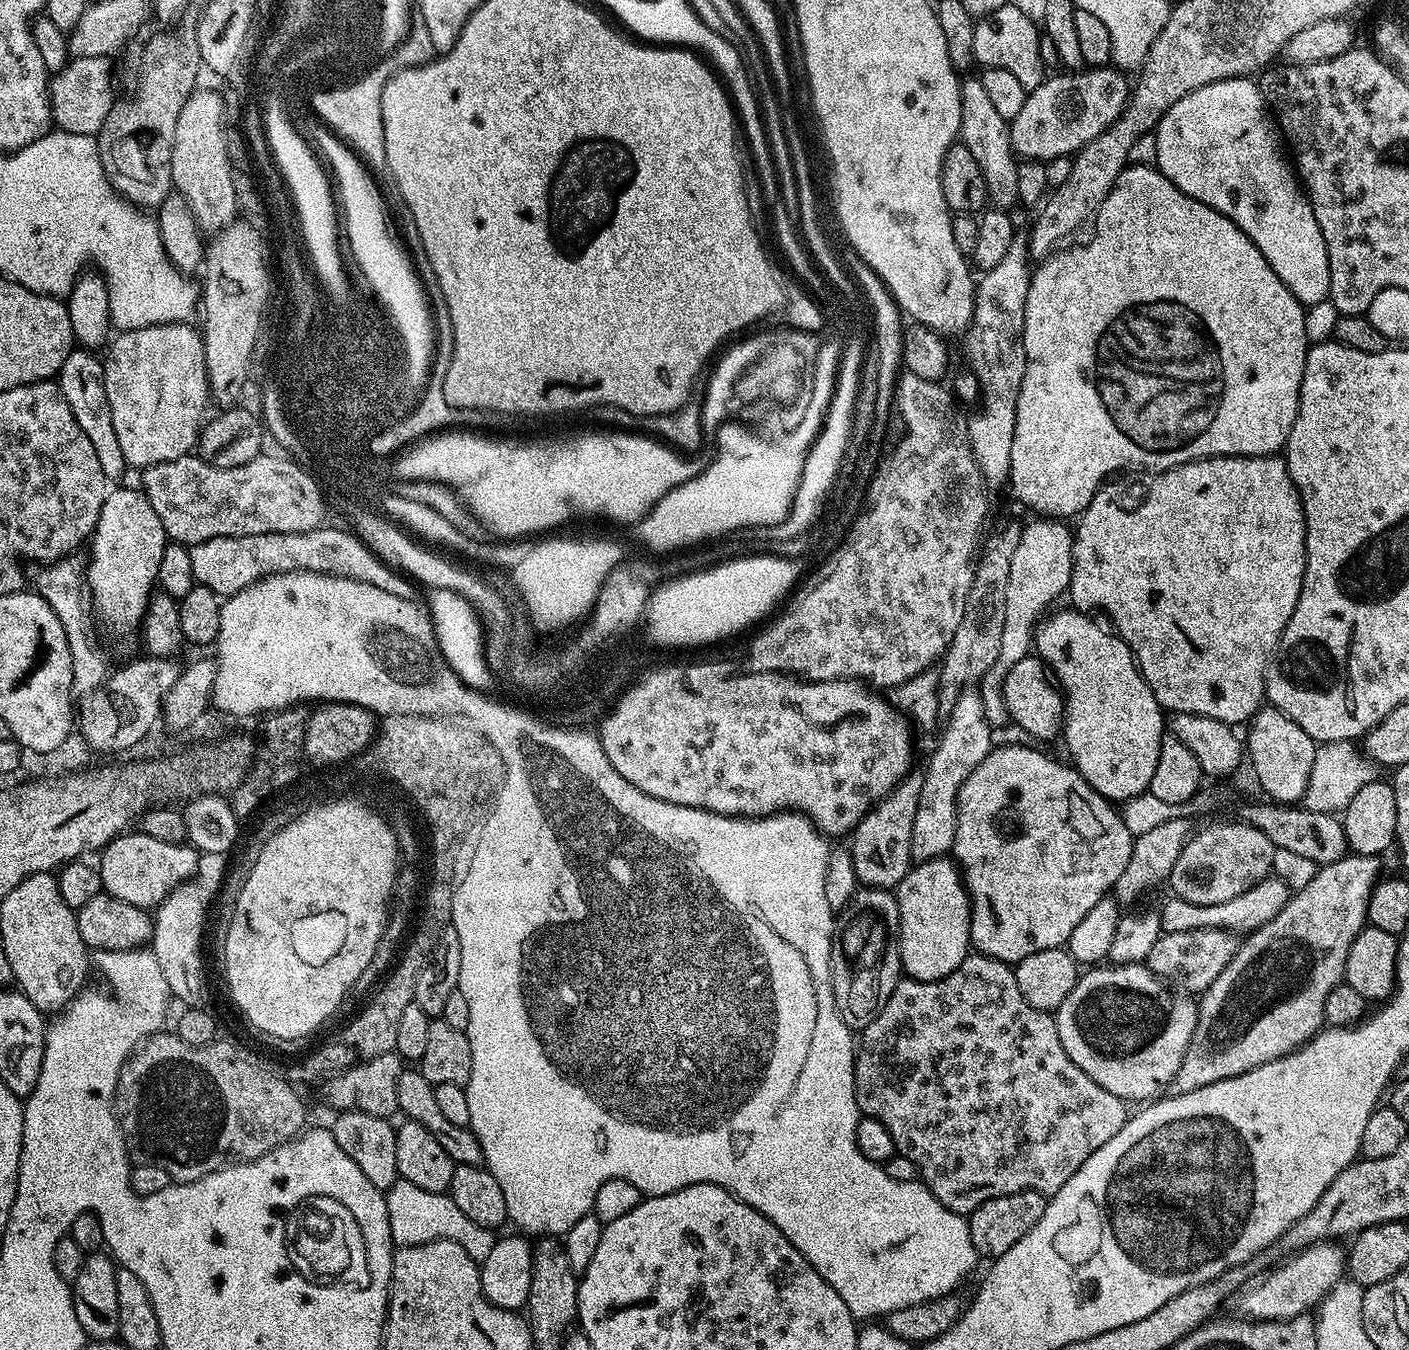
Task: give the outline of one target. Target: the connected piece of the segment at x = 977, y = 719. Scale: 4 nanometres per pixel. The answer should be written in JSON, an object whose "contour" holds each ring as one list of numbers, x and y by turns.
{"contour":[[969,686,960,693,960,697,954,702,954,706,946,713,942,729,944,733,928,760,928,768,923,769,924,781,922,782,922,794,918,796,918,814,914,814,914,834,910,838,913,861,932,860,935,856,948,856,954,846,954,830,956,829,956,803,960,797,960,787,966,782,966,778,986,758,994,745,991,742,991,734,994,731,989,717,986,715,986,704,976,693,975,687]]}

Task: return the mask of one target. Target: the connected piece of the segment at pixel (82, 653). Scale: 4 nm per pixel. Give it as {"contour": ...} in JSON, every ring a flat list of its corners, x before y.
{"contour":[[73,554,64,557,63,560,57,560,55,564,40,566,36,571,36,584,34,591,40,595,50,606,50,610,54,610,54,614,58,614,58,622,62,622,62,630,66,630,66,642,70,646,70,658,72,659,72,691,76,694,83,694,94,690,98,685,104,683,110,675,110,667,108,668,108,656,100,649,100,644,96,641,96,632,92,629,92,624,88,621,88,612,84,609,84,600,86,604,86,580,85,565,80,564,79,555]]}

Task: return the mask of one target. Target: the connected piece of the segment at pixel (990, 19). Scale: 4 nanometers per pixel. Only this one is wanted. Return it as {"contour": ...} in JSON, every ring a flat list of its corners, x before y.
{"contour":[[1005,2,994,14,982,16,976,20,976,29,974,30,974,46,972,47,973,61,981,69,1001,68,1007,70,1009,74,1014,74,1018,82,1029,90,1038,87,1046,77,1046,67,1042,62,1041,55,1038,52,1039,38,1041,29,1012,2]]}

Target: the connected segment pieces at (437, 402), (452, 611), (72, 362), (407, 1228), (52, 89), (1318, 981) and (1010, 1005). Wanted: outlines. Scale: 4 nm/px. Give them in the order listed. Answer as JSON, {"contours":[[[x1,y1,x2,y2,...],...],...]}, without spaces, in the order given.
{"contours":[[[433,279,430,286,430,320,435,329,435,343,440,347,440,356,436,356,436,362,433,364,432,376,429,378,429,386,422,400,410,411,409,417,400,424,400,427,394,428,384,436,379,436,373,447,376,451,384,452,388,458,391,458,401,450,413,445,425,436,433,435,437,430,448,430,452,424,448,421,448,401,444,394,444,379,446,370,450,370,450,358,454,354,454,330,450,322,450,310,446,306,446,294,442,294,442,282]],[[430,588,427,593,426,611,432,621,441,654,446,658,448,665,452,660,456,662,453,670,468,687,476,691,485,691,492,680,492,673,487,666,484,653,485,640,478,640,478,631,484,626,477,611,469,600,450,589]],[[79,346,73,347,66,362,62,362,58,383,66,402,70,402,70,411,74,413,78,426,82,426,86,438,90,438,90,443,94,446,94,454,98,454,102,474,106,474,110,482,119,481,116,479,126,471,126,465,118,443,118,434,114,434,114,418,110,418,110,402,106,399,103,359,95,351]],[[398,1178,392,1186,386,1189,384,1201,388,1211,393,1245,405,1248,435,1240,449,1240,458,1242,458,1246,462,1246,468,1251,468,1257,477,1262,485,1260,489,1256,490,1250,494,1250,498,1239,497,1233,493,1229,483,1228,470,1222,470,1218,466,1218,466,1214,462,1214,462,1210,458,1210,451,1195,430,1190,418,1190,418,1186,414,1186,414,1182,406,1182]],[[107,56,72,58,61,72,51,77,48,97,52,118,59,131,96,136,102,130,102,122,106,122,106,114,110,114,114,103,111,62]],[[1349,854,1332,864,1317,867,1314,878,1310,879,1306,887,1293,891,1289,895,1284,909,1270,922,1266,922,1266,926,1262,926,1251,933,1245,939,1248,940,1245,944,1243,941,1237,947,1230,966,1226,966,1226,970,1222,970,1222,974,1218,974,1218,978,1214,978,1214,982,1210,982,1208,989,1199,997,1196,1010,1196,1029,1192,1035,1192,1045,1190,1045,1188,1053,1184,1056,1184,1061,1178,1070,1178,1074,1172,1079,1170,1088,1173,1093,1198,1090,1202,1086,1210,1086,1214,1082,1222,1082,1226,1078,1234,1078,1235,1076,1246,1074,1266,1062,1274,1062,1286,1054,1297,1052,1305,1042,1311,1040,1317,1032,1325,1027,1324,1006,1326,1004,1326,994,1330,994,1330,990,1334,990,1334,986,1342,983,1344,978,1344,963,1346,962,1346,954,1350,950,1350,942,1354,942,1354,938,1358,938,1360,931,1366,927,1370,894,1372,893,1373,886,1376,885,1377,880,1381,879,1382,876,1380,863,1381,861,1375,856]],[[979,954,967,956,958,970,946,974,946,978,941,980,900,979,894,986,894,994,886,998,886,1006,882,1006,878,1018,874,1018,874,1022,859,1033,855,1065,856,1101,861,1113,878,1118,878,1122,890,1130,897,1153,914,1162,919,1179,931,1190,934,1198,963,1217,982,1206,982,1202,1006,1194,1034,1190,1052,1197,1062,1186,1066,1186,1068,1179,1080,1169,1086,1158,1090,1158,1090,1154,1094,1154,1094,1150,1098,1150,1098,1146,1106,1146,1106,1142,1122,1130,1130,1115,1125,1101,1110,1094,1110,1090,1102,1090,1094,1078,1082,1074,1082,1070,1070,1062,1066,1050,1062,1050,1062,1038,1058,1038,1055,1015,1030,1006,1030,1002,1022,998,1013,965]]]}

